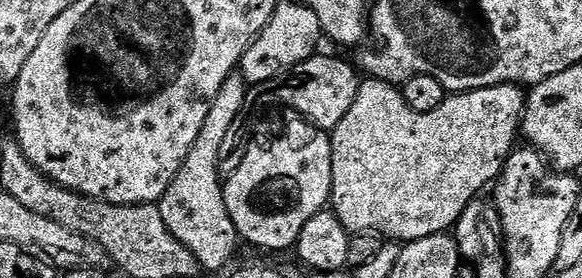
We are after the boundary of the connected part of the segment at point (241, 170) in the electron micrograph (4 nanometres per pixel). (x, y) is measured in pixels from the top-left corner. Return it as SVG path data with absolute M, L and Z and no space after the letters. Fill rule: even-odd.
M292 116L292 119L277 132L273 138L268 138L265 142L247 143L248 151L242 160L242 164L238 164L238 172L234 172L224 182L224 195L226 196L226 208L230 212L230 220L234 220L237 235L241 239L244 238L252 246L257 246L260 250L288 250L291 251L296 245L298 235L302 233L302 228L306 225L306 220L318 216L318 212L322 212L329 205L332 197L332 139L323 130L313 126L311 121L305 120L299 116Z

